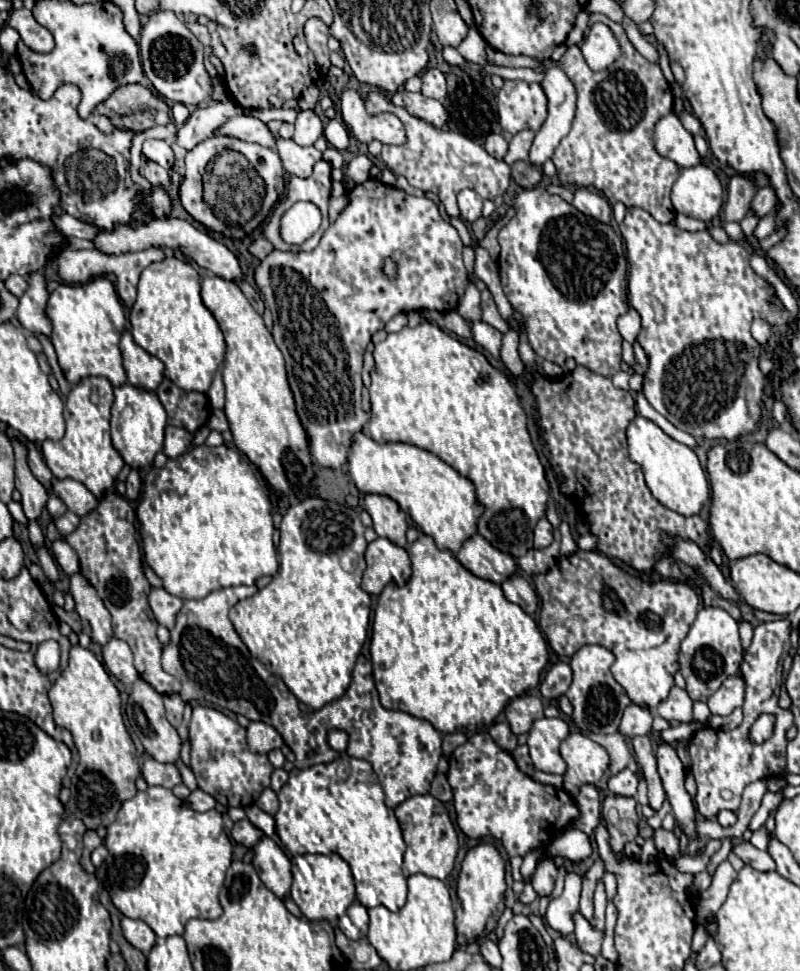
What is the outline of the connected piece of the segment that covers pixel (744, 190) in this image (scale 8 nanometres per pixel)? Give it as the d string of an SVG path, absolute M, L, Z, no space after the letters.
M734 176L728 184L728 198L724 204L724 220L726 222L740 222L748 214L750 200L754 198L756 190L748 176Z

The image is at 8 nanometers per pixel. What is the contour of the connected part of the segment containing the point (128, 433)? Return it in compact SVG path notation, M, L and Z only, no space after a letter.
M122 384L114 388L112 406L112 444L120 452L126 464L132 468L150 468L154 456L164 448L164 416L166 410L160 404L156 392L144 390L132 384Z

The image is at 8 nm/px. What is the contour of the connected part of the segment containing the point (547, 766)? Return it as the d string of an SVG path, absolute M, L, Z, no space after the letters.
M540 718L532 724L528 732L528 748L536 770L548 774L566 772L566 762L562 760L558 746L568 734L568 724L562 718Z

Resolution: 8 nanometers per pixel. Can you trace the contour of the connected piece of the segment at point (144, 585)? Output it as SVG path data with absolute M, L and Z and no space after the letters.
M104 494L98 508L80 518L80 526L70 536L66 536L66 542L80 556L80 572L96 588L104 606L112 614L114 636L128 642L140 678L162 696L178 694L178 680L168 676L160 666L162 644L156 636L156 620L148 606L148 592L152 586L142 572L142 552L136 540L134 522L128 520L128 512L132 512L132 506L124 498L116 494Z

